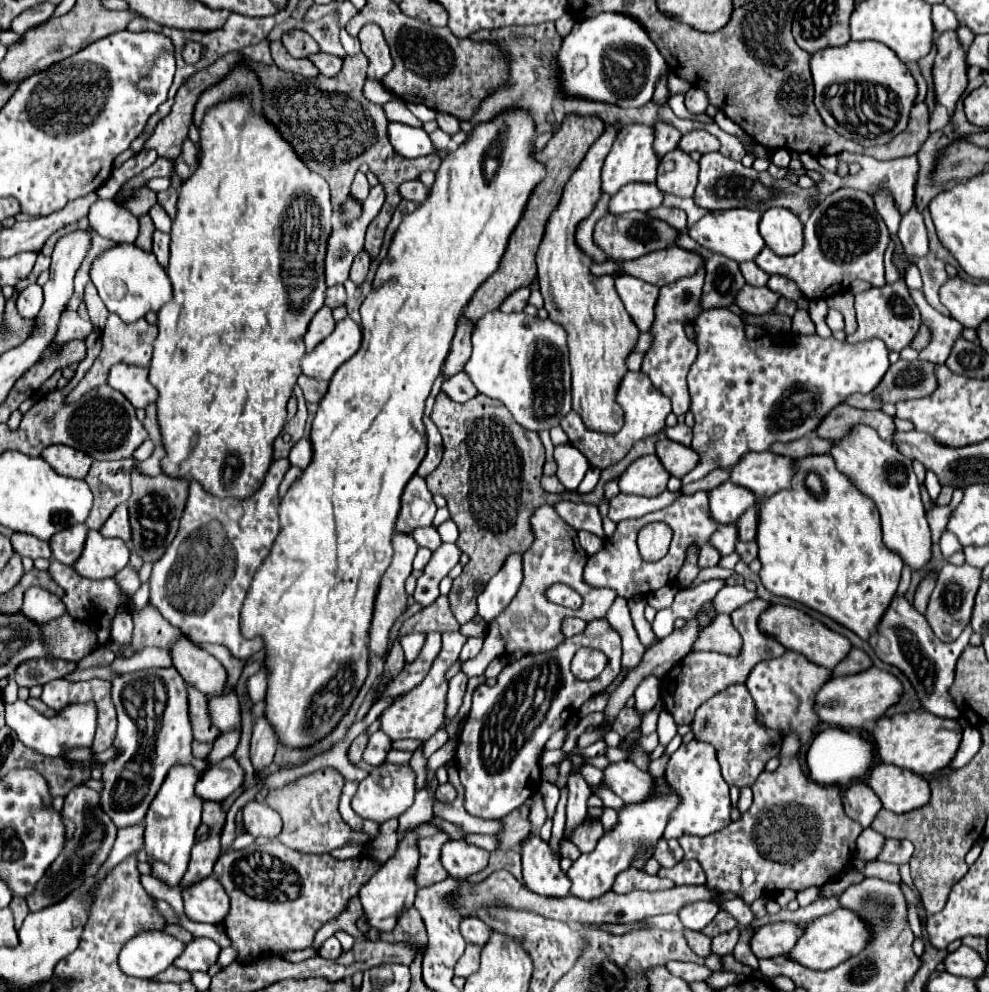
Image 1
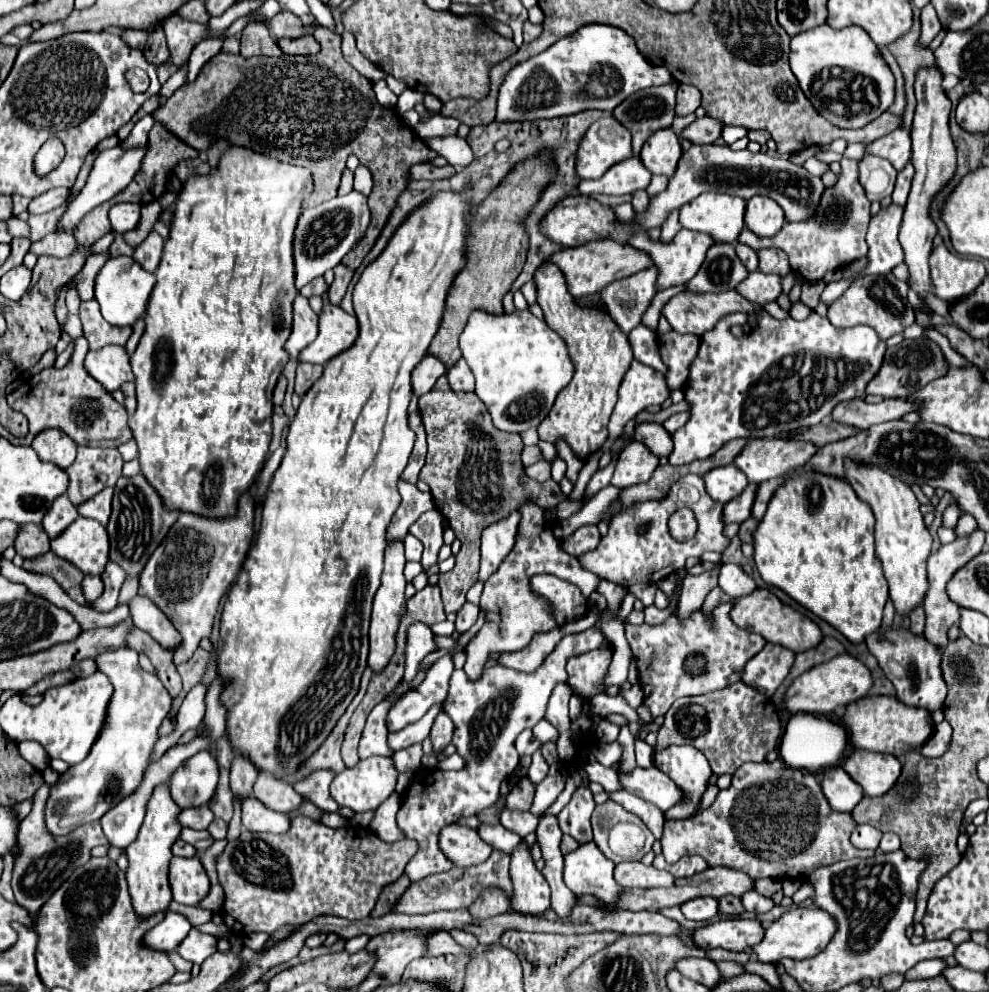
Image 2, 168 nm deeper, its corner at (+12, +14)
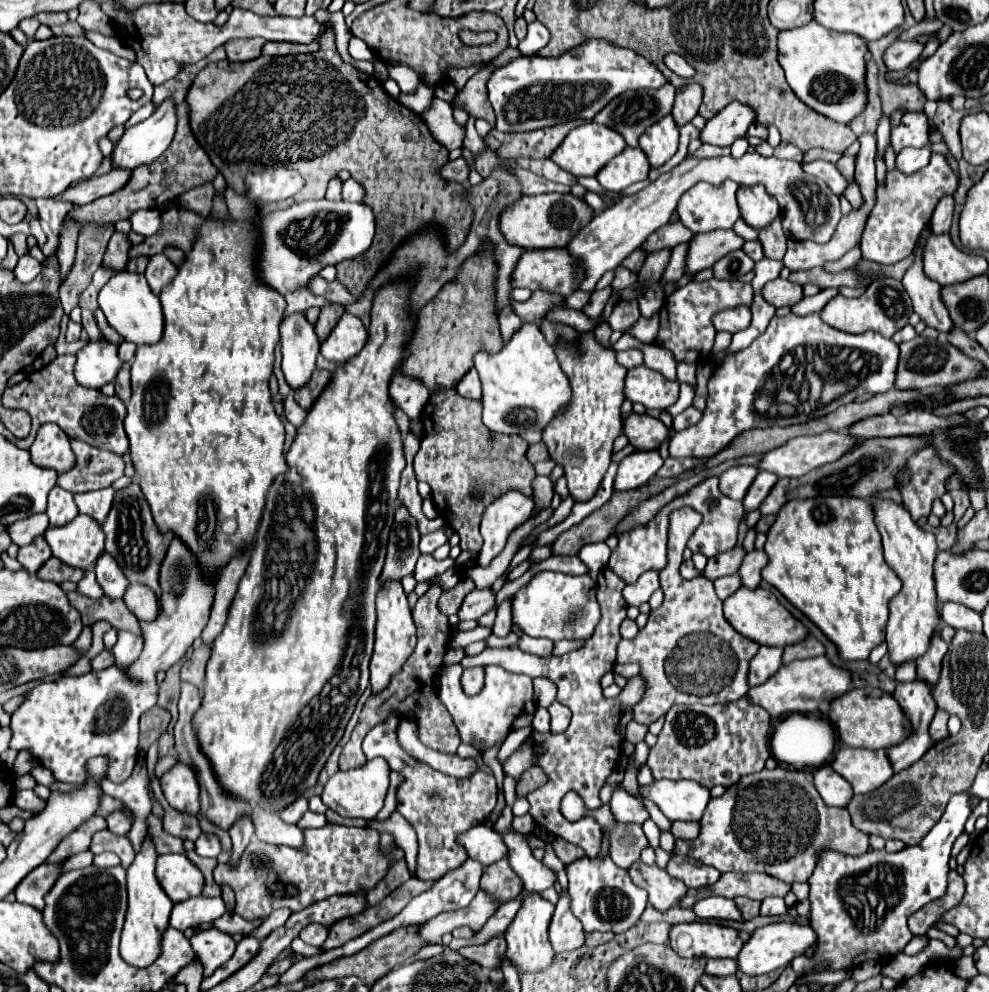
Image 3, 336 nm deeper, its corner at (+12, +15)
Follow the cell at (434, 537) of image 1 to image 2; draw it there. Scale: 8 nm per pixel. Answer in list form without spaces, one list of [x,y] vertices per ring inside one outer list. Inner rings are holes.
[[[431,509],[423,513],[413,525],[411,525],[411,535],[415,535],[423,545],[423,557],[421,557],[421,567],[423,571],[429,571],[433,565],[437,565],[437,553],[443,547],[443,515],[437,509]]]

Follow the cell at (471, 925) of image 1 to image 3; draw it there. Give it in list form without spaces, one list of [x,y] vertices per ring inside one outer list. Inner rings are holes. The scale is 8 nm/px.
[[[503,858],[503,860],[483,868],[481,888],[493,900],[497,900],[499,904],[505,904],[505,902],[515,900],[519,896],[523,882],[507,864],[507,858]]]

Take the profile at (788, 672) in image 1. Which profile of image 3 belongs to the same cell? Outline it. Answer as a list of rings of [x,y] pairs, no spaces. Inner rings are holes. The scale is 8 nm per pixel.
[[[761,646],[757,656],[751,660],[749,666],[749,688],[765,684],[781,666],[781,648],[771,648],[771,646]]]

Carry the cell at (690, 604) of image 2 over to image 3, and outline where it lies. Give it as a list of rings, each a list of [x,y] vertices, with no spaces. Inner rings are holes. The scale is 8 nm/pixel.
[[[733,548],[733,550],[727,550],[719,556],[713,556],[709,558],[705,570],[703,570],[703,576],[709,578],[709,580],[717,580],[721,576],[727,576],[727,574],[735,574],[741,560],[743,560],[743,548]]]

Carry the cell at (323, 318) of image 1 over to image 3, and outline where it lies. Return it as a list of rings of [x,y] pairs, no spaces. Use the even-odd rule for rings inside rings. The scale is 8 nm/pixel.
[[[303,312],[289,314],[281,324],[281,352],[283,352],[283,374],[289,386],[295,390],[311,378],[315,370],[315,360],[319,354],[319,338],[315,336],[315,326],[305,318]]]

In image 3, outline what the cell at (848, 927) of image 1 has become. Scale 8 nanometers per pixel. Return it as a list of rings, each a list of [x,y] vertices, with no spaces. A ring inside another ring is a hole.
[[[799,922],[767,924],[763,928],[755,930],[753,936],[745,942],[745,946],[741,948],[741,952],[737,956],[737,964],[739,964],[741,972],[751,974],[751,976],[767,974],[767,972],[787,966],[795,956],[805,954],[805,950],[811,948],[815,942],[817,942],[817,934],[811,928],[811,924],[799,924]]]

